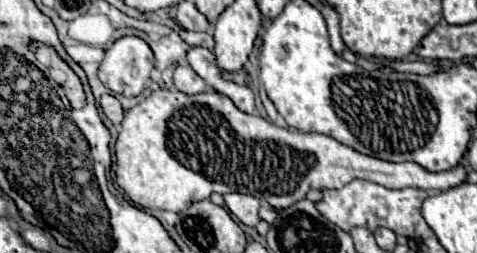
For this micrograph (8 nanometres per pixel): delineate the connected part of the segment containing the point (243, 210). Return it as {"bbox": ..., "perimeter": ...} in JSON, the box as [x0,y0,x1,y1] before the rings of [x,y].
{"bbox":[225,193,259,227],"perimeter":[[[227,193],[225,195],[225,205],[227,209],[245,225],[255,227],[259,223],[259,201],[251,195],[241,195],[241,193]]]}

